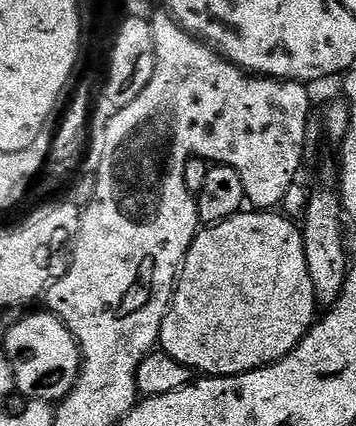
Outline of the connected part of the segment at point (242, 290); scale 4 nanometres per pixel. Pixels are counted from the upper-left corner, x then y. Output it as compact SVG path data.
M244 210L235 216L230 216L228 220L204 227L200 231L191 243L187 257L183 259L183 266L177 277L175 295L171 297L171 306L163 319L161 334L159 335L162 351L168 352L173 358L177 358L177 362L181 362L185 367L194 370L196 373L206 374L208 377L240 376L258 368L266 368L268 364L275 364L278 360L284 360L303 341L307 331L317 319L313 282L309 282L309 266L305 262L303 234L296 225L294 228L285 217L275 215L279 214L271 210Z

